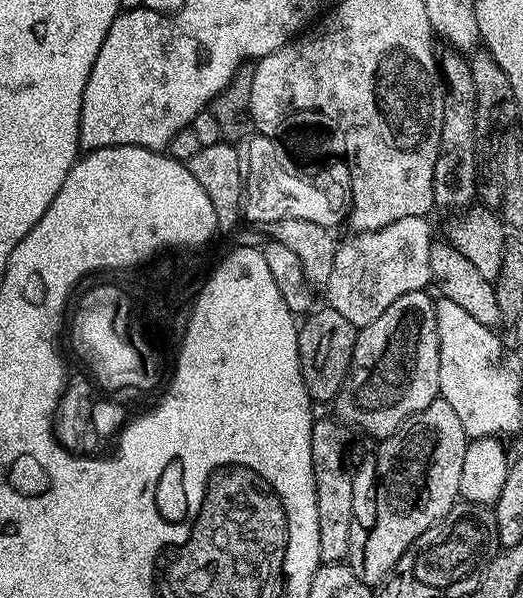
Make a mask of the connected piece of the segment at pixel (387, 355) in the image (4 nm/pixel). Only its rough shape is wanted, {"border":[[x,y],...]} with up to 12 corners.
{"border":[[434,295],[360,327],[331,403],[384,440],[439,396]]}

